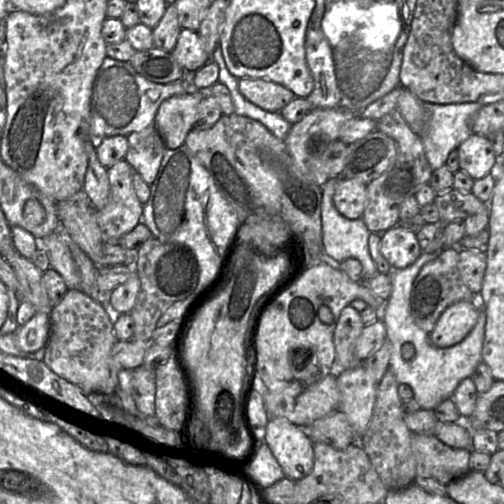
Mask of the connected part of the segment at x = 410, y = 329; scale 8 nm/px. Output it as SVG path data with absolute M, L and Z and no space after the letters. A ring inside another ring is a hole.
M440 248L433 253L422 253L417 260L403 269L392 269L389 274L392 290L385 302L383 322L386 327L386 340L391 344L390 370L399 384L407 384L414 393L414 399L421 409L434 410L443 400L453 397L454 391L462 380L472 377L482 361L482 348L486 313L479 294L472 301L479 310L476 325L458 344L448 348L438 348L429 339L429 334L421 330L413 321L410 311L410 294L413 282L428 262L436 259L445 249Z

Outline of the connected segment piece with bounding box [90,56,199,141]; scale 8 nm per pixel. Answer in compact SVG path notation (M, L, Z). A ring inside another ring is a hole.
M106 56L92 86L90 102L92 137L98 141L111 136L128 136L154 125L156 113L163 101L174 95L199 90L192 82L193 73L195 72L185 71L182 80L159 84L137 73L129 61L120 61Z

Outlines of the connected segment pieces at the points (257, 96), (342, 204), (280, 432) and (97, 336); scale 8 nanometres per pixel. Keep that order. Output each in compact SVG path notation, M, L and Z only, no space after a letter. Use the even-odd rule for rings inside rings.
M241 78L238 89L250 102L268 112L279 112L296 96L281 84L262 78Z
M340 178L333 195L337 211L347 219L362 217L366 206L366 185L358 180Z
M270 417L265 429L265 443L286 478L298 481L312 471L314 443L305 428L298 427L282 417Z
M71 289L68 290L63 299L53 307L49 316L50 316L50 334L48 337L48 343L45 346L45 355L43 358L43 362L57 375L69 381L70 383L78 386L86 395L106 394L110 399L113 399L114 401L117 402L121 402L123 398L121 396L121 391L119 389L119 380L118 380L120 367L112 358L112 348L115 345L115 343L118 341L116 336L114 335L113 325L117 320L117 316L115 316L114 312L112 312L105 304L101 304L91 299L82 291Z

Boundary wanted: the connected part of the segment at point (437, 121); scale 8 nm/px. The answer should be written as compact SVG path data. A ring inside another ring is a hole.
M479 102L458 103L458 104L435 104L425 103L425 110L428 112L428 128L421 134L421 140L427 161L432 171L446 164L449 153L458 149L472 133L471 118L481 109Z

